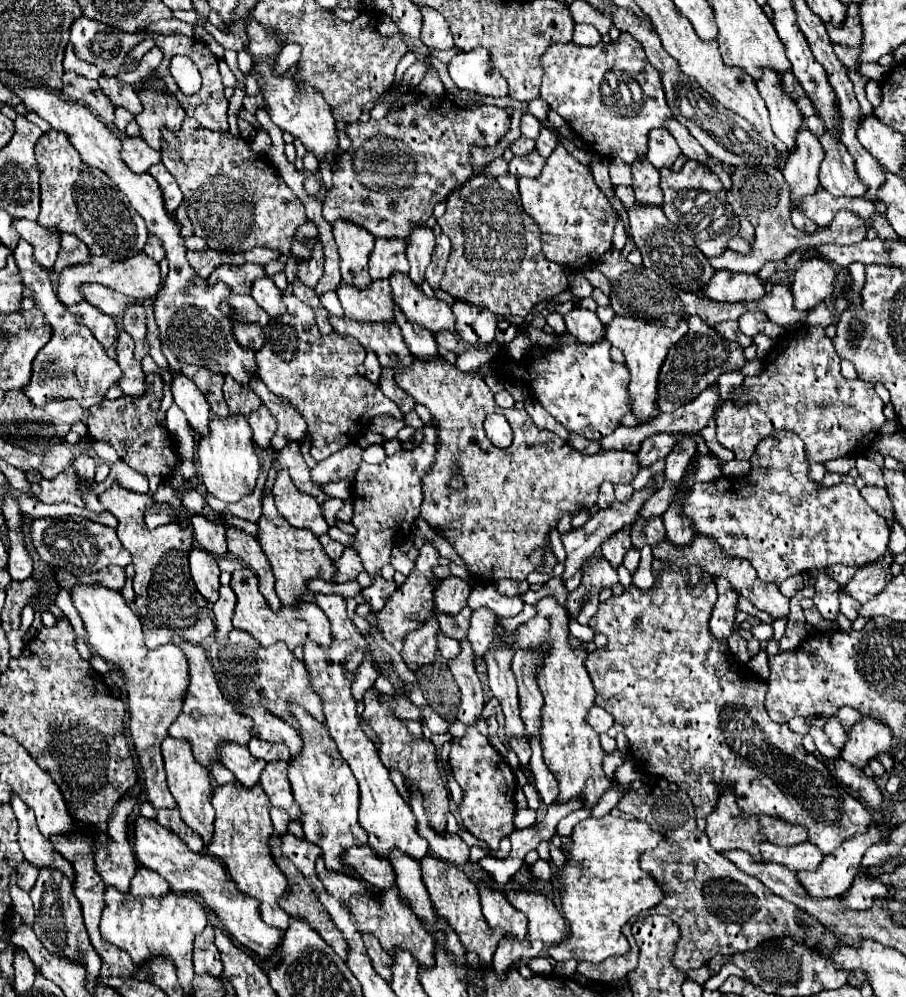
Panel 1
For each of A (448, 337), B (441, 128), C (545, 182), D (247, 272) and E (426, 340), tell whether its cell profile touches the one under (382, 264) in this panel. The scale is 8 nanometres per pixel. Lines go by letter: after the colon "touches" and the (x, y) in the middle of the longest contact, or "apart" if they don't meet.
A: apart
B: touches (390, 237)
C: apart
D: apart
E: apart

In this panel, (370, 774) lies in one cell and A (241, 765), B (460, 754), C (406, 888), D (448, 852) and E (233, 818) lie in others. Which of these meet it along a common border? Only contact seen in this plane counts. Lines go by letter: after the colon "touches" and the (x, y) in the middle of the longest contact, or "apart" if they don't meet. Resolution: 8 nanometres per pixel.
A: apart
B: apart
C: touches (411, 858)
D: touches (417, 826)
E: apart

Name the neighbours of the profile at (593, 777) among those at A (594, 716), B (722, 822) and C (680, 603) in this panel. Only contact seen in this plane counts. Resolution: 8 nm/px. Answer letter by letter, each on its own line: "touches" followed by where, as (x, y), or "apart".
A: touches (589, 723)
B: apart
C: touches (590, 679)

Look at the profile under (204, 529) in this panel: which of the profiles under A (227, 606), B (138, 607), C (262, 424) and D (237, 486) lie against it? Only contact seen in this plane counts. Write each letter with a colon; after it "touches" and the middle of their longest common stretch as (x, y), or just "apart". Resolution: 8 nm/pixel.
A: apart
B: touches (193, 535)
C: apart
D: apart

